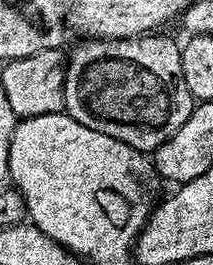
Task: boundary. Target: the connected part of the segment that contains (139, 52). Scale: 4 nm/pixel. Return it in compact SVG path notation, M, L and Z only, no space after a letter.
M161 35L125 37L122 39L108 40L106 43L85 43L89 45L77 46L67 57L65 99L63 100L66 113L73 119L77 119L77 123L81 123L93 131L101 131L101 135L109 135L113 139L121 139L126 145L139 150L141 153L150 154L152 151L158 149L161 143L165 143L165 139L169 139L169 135L173 135L173 131L177 131L177 127L181 127L181 123L185 123L189 119L189 115L195 110L197 101L192 97L189 87L185 83L185 75L182 73L180 46L178 44L175 46L167 37L157 36Z

